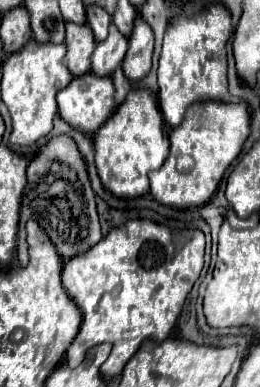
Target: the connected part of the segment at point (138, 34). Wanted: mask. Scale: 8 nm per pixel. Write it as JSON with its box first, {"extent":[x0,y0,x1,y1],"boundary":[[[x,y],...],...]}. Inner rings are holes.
{"extent":[123,17,153,81],"boundary":[[[139,17],[129,37],[129,49],[123,59],[123,73],[129,81],[141,81],[151,71],[151,57],[153,57],[153,31],[151,27]]]}

